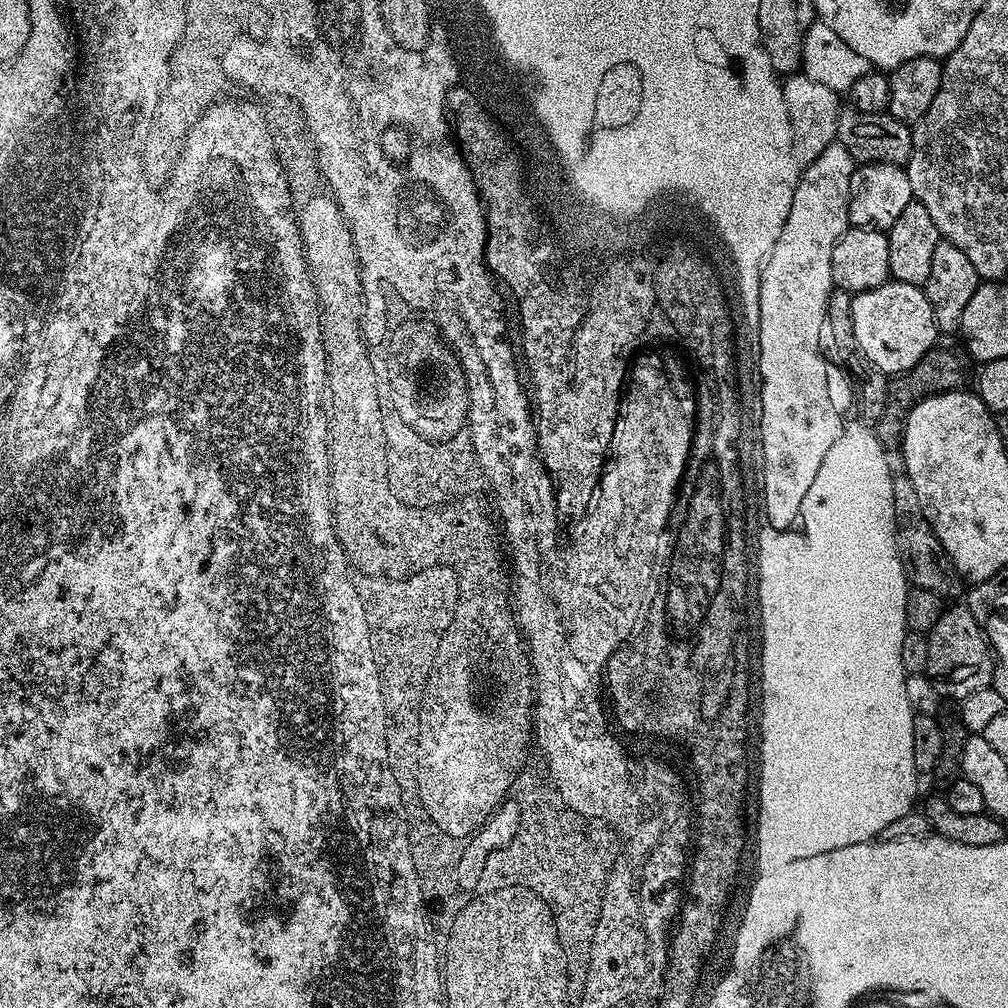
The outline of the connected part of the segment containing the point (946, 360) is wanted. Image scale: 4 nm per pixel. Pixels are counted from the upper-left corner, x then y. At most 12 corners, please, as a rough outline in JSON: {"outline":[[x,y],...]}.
{"outline":[[944,334],[891,377],[875,429],[900,452],[904,419],[919,400],[967,385],[968,349]]}

